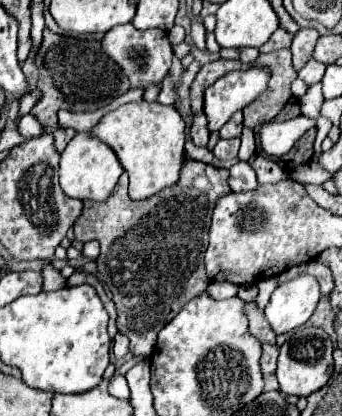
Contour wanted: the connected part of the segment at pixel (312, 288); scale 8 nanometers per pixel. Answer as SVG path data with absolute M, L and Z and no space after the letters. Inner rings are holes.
M303 274L281 284L271 294L269 304L265 306L265 316L275 334L283 334L303 326L315 312L319 300L321 292L317 278Z

